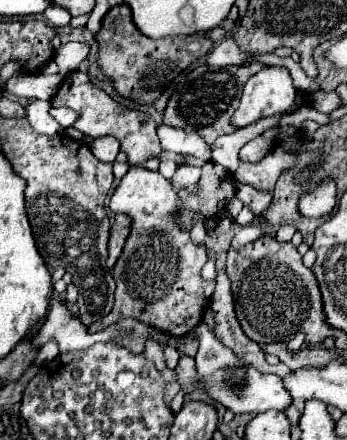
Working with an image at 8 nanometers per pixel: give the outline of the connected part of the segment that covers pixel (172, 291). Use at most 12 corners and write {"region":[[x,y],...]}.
{"region":[[131,167],[109,209],[129,215],[113,311],[169,337],[201,323],[215,281],[175,219],[161,173]]}

